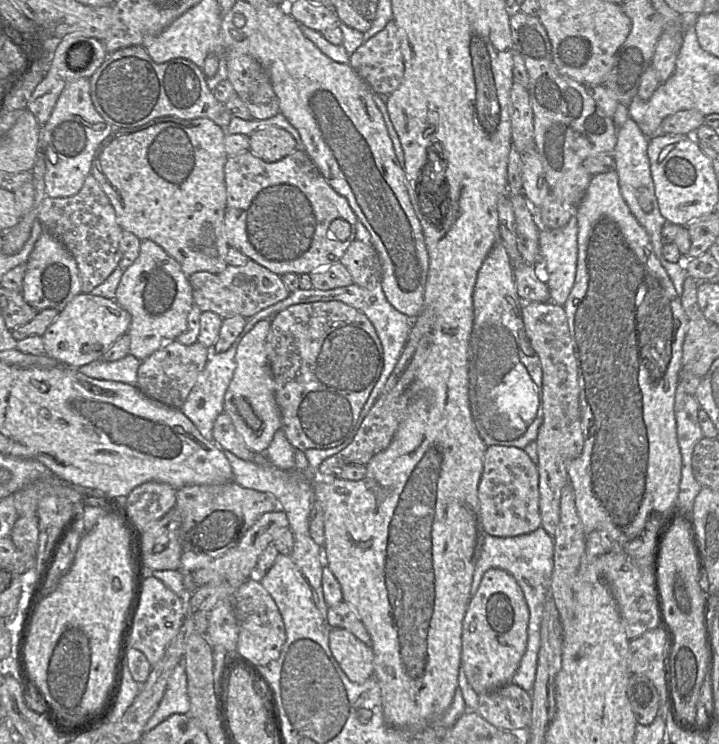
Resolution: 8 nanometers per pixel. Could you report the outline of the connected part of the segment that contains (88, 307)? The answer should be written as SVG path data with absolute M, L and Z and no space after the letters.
M80 293L60 311L43 334L45 355L56 359L66 368L79 368L103 355L129 329L131 317L114 299Z

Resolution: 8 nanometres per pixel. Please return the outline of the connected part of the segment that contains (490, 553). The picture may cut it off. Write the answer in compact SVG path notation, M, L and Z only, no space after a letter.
M540 526L535 531L513 537L496 537L483 534L479 556L475 562L475 569L469 593L469 601L476 594L484 573L491 568L498 568L508 572L520 586L529 609L527 646L519 666L511 680L527 692L534 687L538 652L540 648L540 624L543 606L548 592L551 591L551 577L553 572L554 540L546 530Z

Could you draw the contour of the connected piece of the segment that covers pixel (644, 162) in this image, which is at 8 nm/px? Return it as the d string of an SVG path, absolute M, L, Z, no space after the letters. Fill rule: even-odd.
M628 118L624 125L617 130L617 144L612 152L612 156L616 162L616 172L618 174L621 195L632 215L646 230L655 256L667 272L680 297L683 292L685 278L688 275L683 263L669 262L662 255L663 243L661 241L661 231L667 220L661 215L658 207L655 187L650 172L650 161L647 155L648 144L649 138L643 134L632 118Z

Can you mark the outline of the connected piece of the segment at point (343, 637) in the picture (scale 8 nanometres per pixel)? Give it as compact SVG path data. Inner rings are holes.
M331 628L329 647L340 668L350 681L364 683L374 674L374 653L344 628Z

